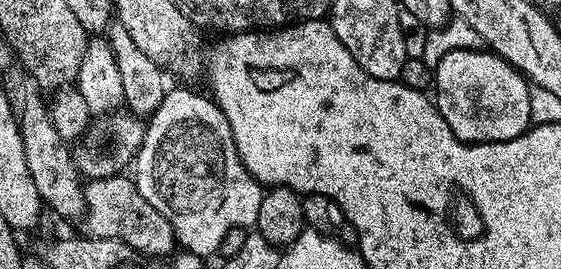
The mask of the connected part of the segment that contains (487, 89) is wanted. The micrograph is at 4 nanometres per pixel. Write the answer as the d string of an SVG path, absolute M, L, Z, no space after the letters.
M453 50L435 68L435 104L447 127L466 143L510 141L531 125L530 82L508 61L492 51Z

